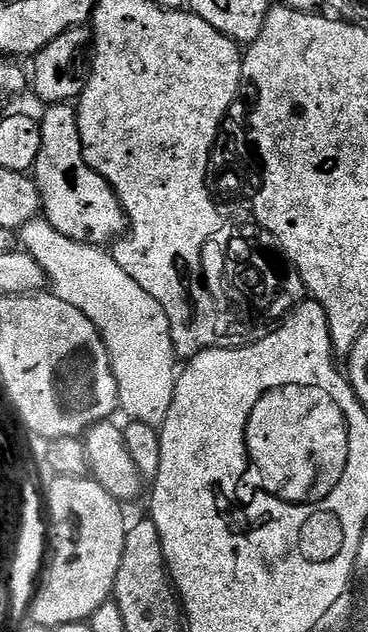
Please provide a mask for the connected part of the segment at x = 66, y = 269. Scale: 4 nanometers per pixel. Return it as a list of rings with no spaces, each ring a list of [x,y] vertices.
[[[34,219],[26,225],[22,225],[19,230],[19,245],[24,252],[30,253],[43,267],[51,291],[63,303],[71,303],[71,307],[79,307],[91,323],[99,331],[103,343],[109,352],[109,358],[115,371],[115,383],[117,384],[117,400],[120,412],[126,418],[147,423],[154,427],[159,427],[167,419],[167,411],[171,411],[171,399],[175,395],[175,387],[179,376],[179,358],[177,352],[173,350],[173,340],[169,334],[169,324],[167,315],[119,263],[115,263],[112,252],[95,245],[84,245],[75,239],[67,239],[51,227],[51,223],[44,219]]]

